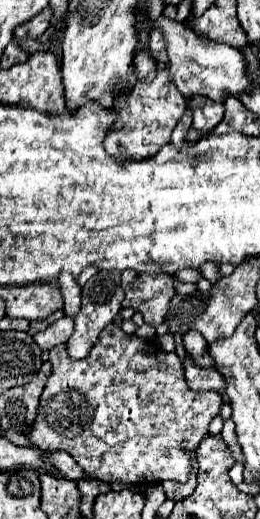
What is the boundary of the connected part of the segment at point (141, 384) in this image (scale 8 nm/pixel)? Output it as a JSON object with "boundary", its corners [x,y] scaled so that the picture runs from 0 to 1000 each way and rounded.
{"boundary":[[[419,624],[335,690],[281,694],[250,678],[250,667],[219,667],[188,674],[188,697],[204,717],[158,759],[127,825],[104,836],[119,859],[158,867],[258,867],[335,917],[419,933],[581,933],[627,925],[719,929],[735,909],[727,871],[750,867],[773,844],[804,832],[804,813],[842,798],[858,767],[827,751],[735,751],[673,678],[635,678],[627,671],[565,674],[558,655],[519,644],[481,644],[458,624]]]}

